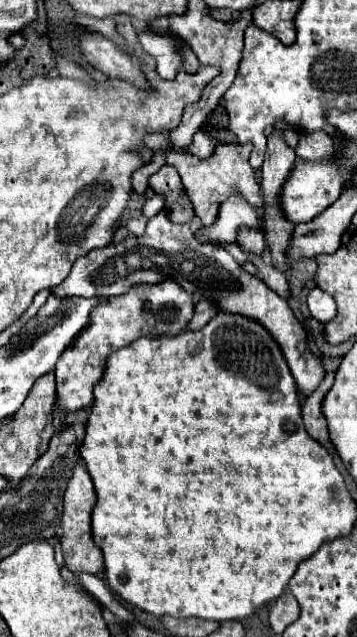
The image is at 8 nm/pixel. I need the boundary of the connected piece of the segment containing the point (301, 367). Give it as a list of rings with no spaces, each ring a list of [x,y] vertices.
[[[163,210],[147,222],[147,230],[141,238],[127,238],[119,244],[109,244],[77,258],[67,280],[59,286],[49,288],[49,292],[55,298],[111,298],[125,294],[139,282],[155,284],[163,280],[175,280],[185,292],[193,296],[197,288],[199,298],[213,298],[223,312],[241,314],[261,322],[283,348],[291,374],[303,394],[309,396],[325,378],[321,360],[311,352],[301,352],[297,348],[299,342],[307,342],[307,332],[297,322],[287,300],[273,292],[263,280],[245,272],[225,248],[199,244],[189,226],[173,224]]]

